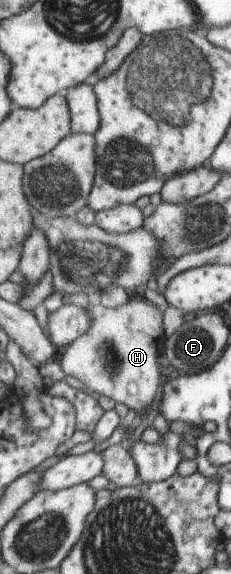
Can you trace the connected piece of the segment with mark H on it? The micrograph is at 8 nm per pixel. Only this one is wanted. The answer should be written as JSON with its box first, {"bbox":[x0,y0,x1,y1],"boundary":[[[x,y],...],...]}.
{"bbox":[60,290,166,420],"boundary":[[[101,290],[88,293],[86,312],[92,320],[92,328],[60,351],[60,366],[66,376],[76,378],[98,395],[132,408],[142,420],[150,420],[144,416],[144,408],[154,400],[160,384],[158,340],[166,338],[162,311],[156,310],[156,306],[141,295],[133,296],[116,308],[105,307],[100,303],[101,293]]]}

